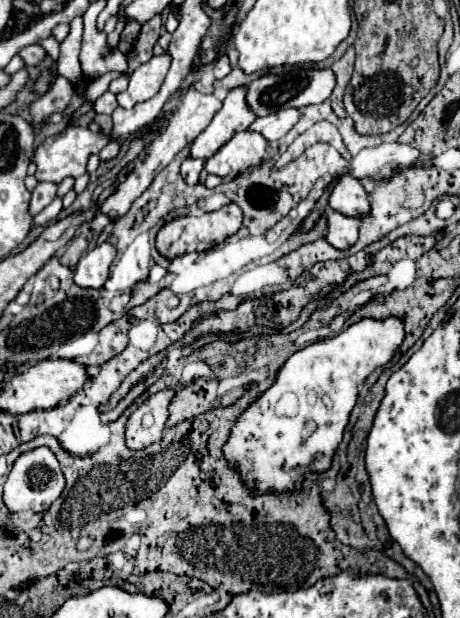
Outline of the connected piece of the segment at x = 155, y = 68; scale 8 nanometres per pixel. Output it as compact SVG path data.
M168 54L154 56L150 62L136 68L132 72L128 88L124 92L116 94L118 106L132 108L134 104L150 100L152 96L156 96L156 92L160 90L160 84L164 82L164 76L168 74L168 68L170 68L170 56Z

